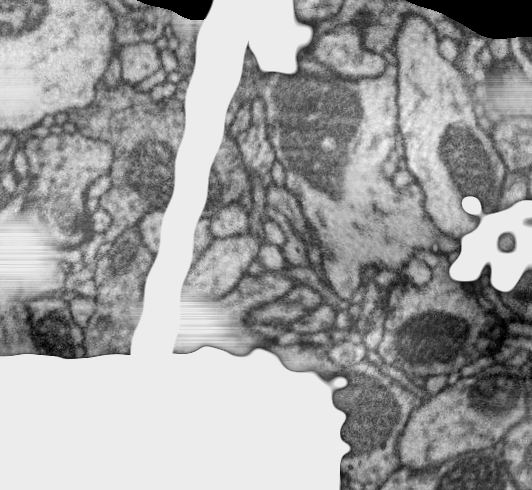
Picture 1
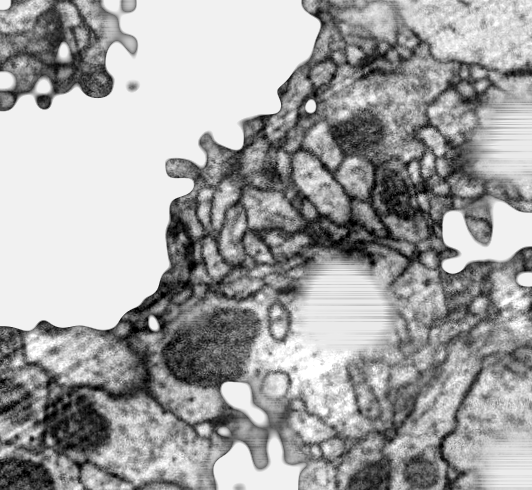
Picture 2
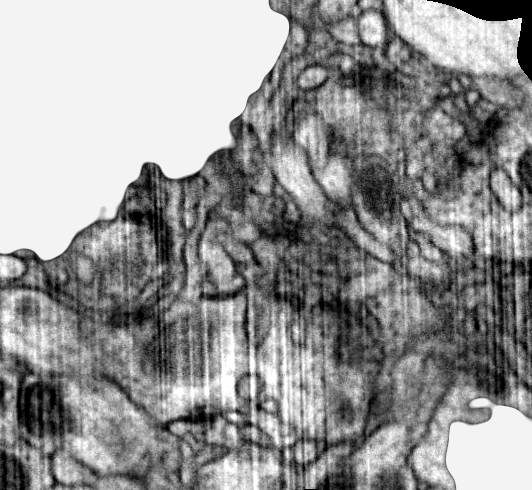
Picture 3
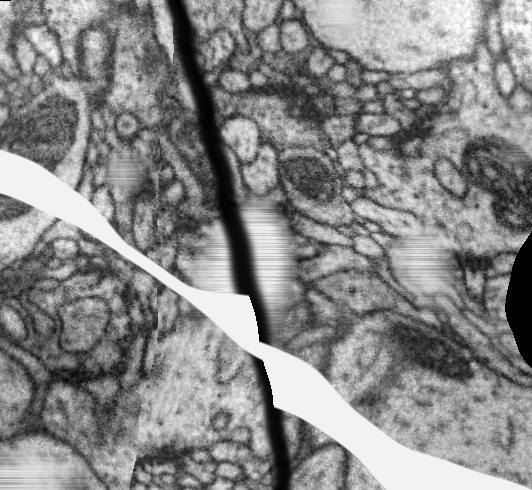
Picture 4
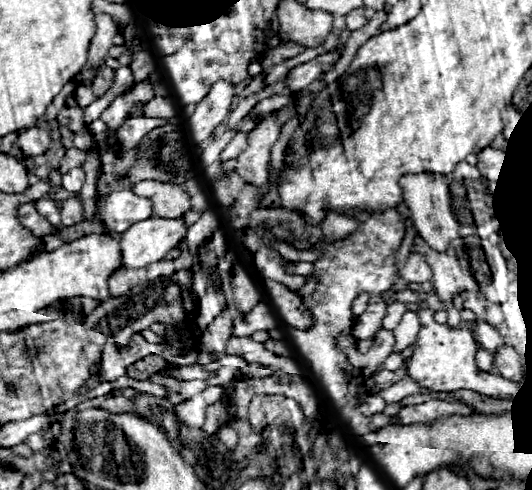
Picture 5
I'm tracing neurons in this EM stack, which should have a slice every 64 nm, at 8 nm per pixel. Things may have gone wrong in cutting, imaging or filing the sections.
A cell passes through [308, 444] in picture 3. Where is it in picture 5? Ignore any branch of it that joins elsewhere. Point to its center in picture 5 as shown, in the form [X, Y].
[416, 268]

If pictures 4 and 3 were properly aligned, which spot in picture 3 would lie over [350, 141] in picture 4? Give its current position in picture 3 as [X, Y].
[419, 141]

